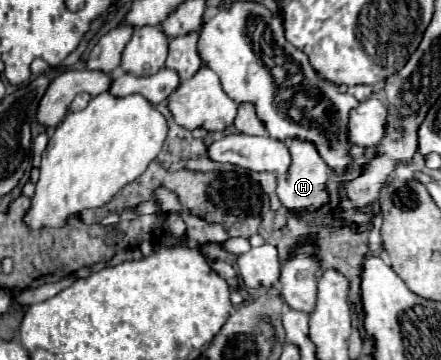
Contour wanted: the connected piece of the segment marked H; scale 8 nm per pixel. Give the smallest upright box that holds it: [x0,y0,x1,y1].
[276,139,330,213]

